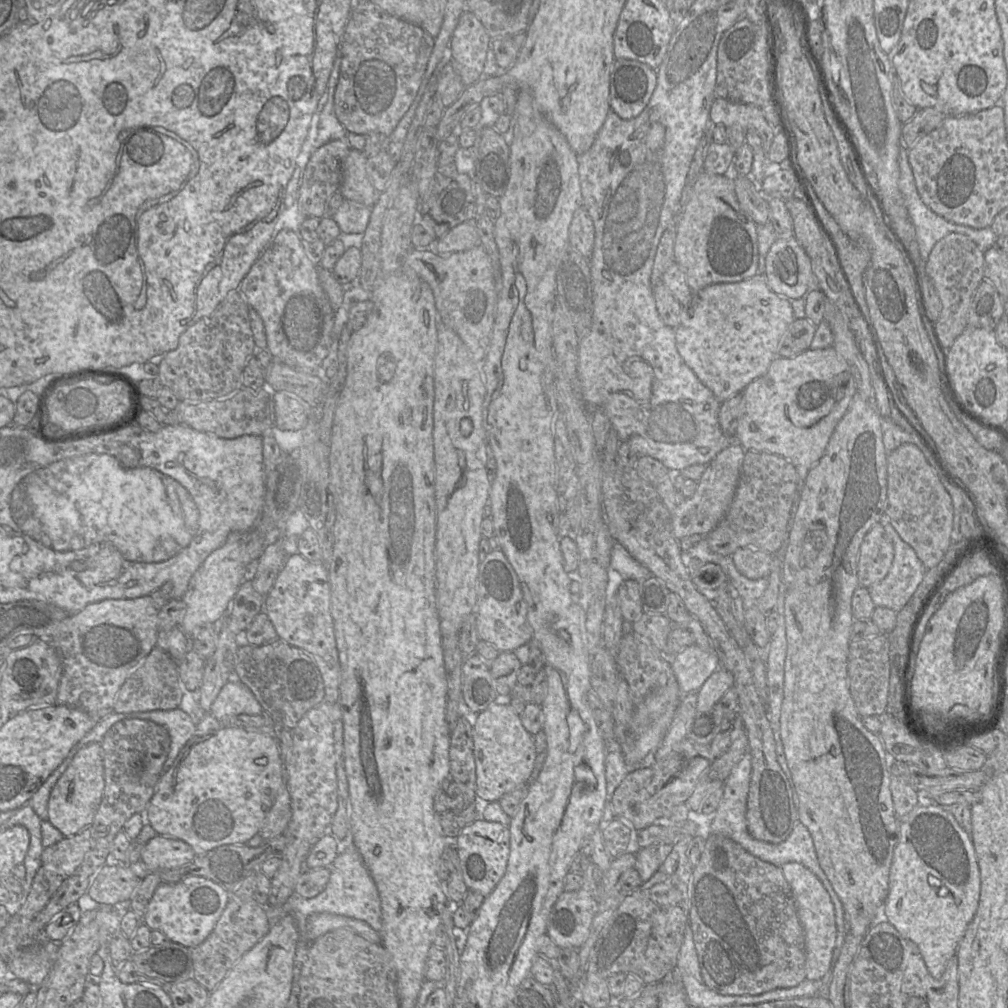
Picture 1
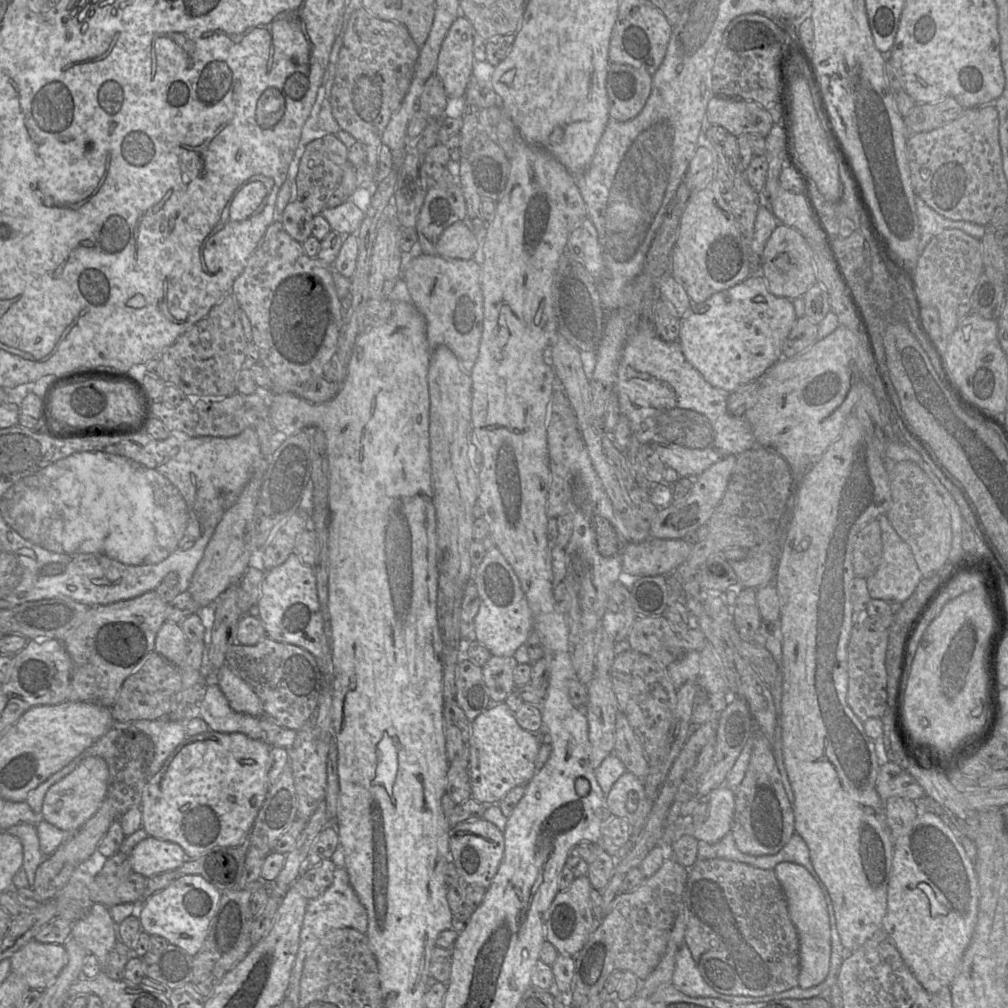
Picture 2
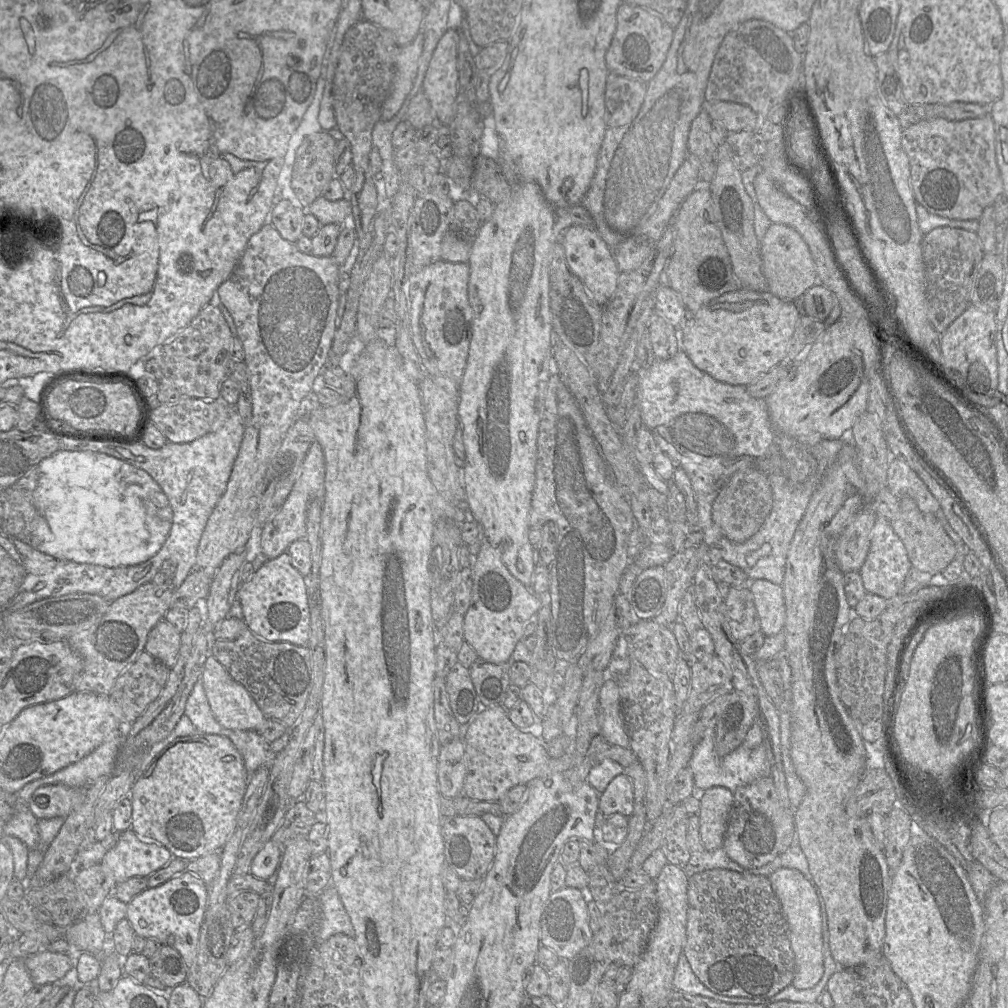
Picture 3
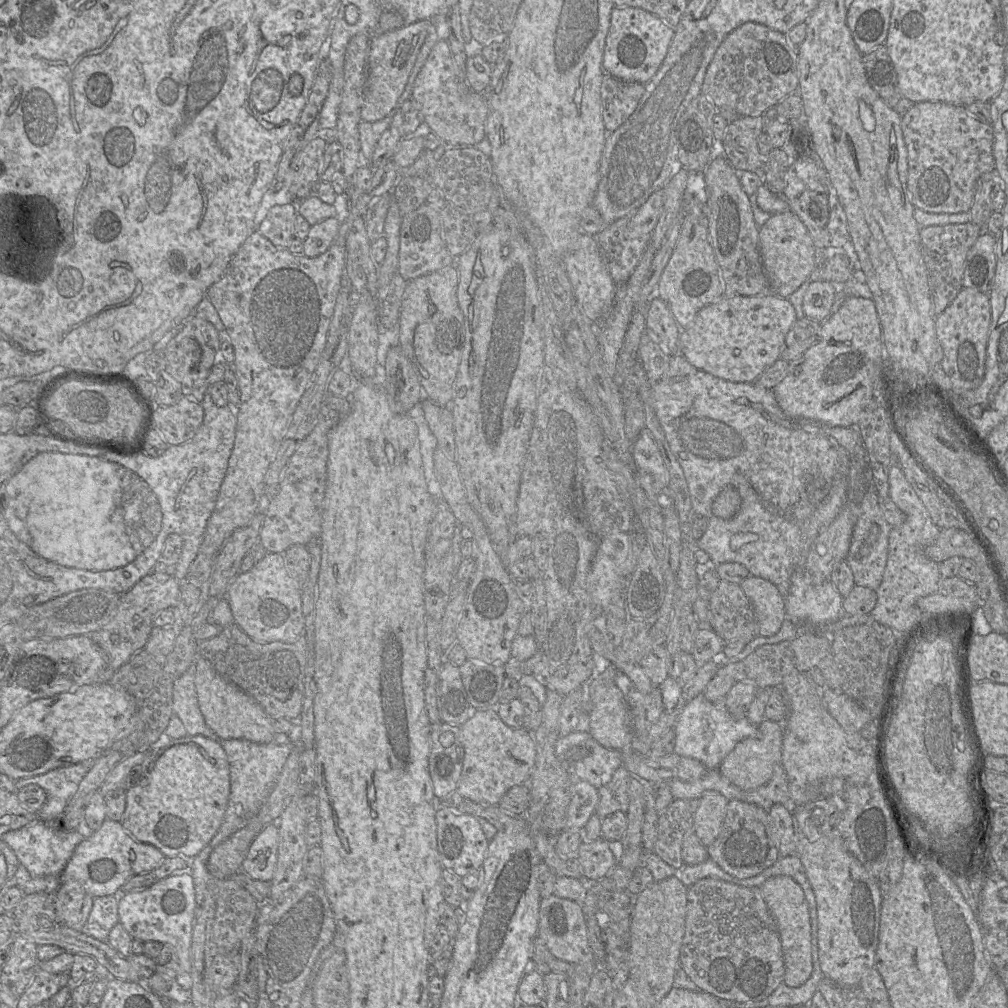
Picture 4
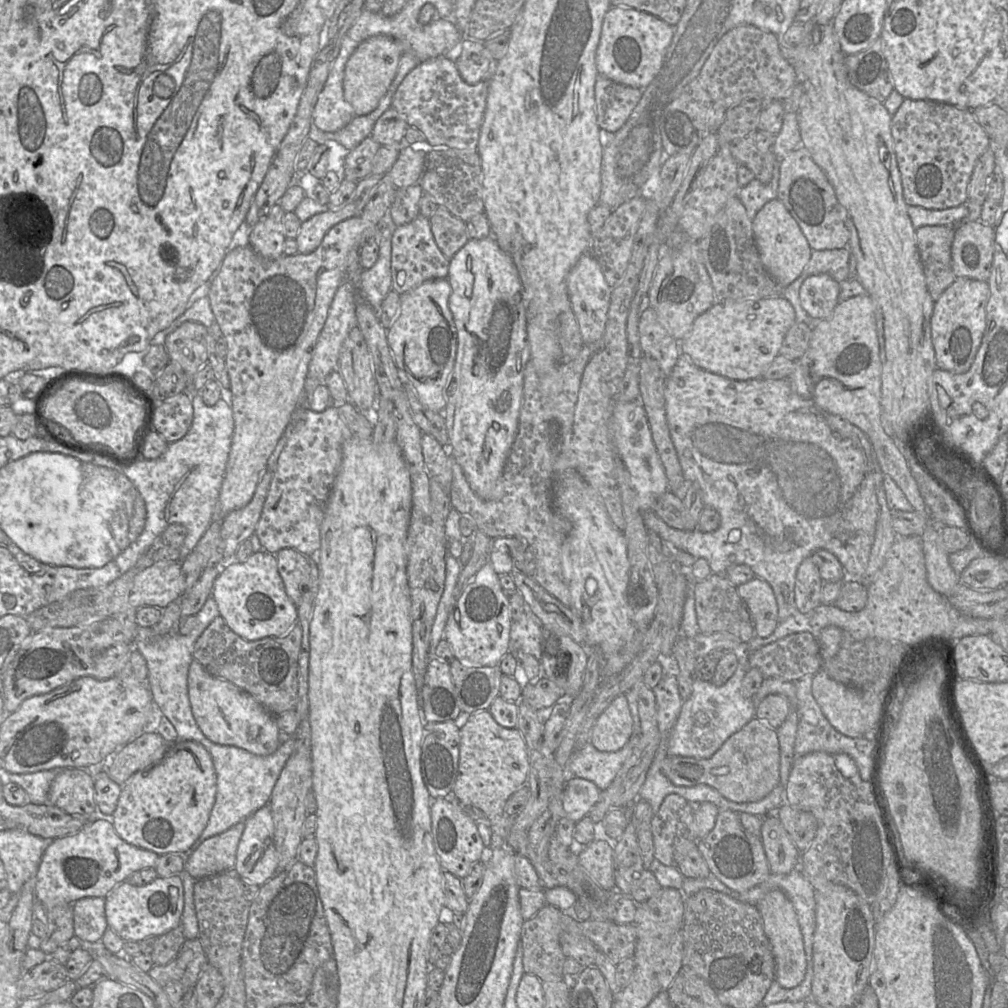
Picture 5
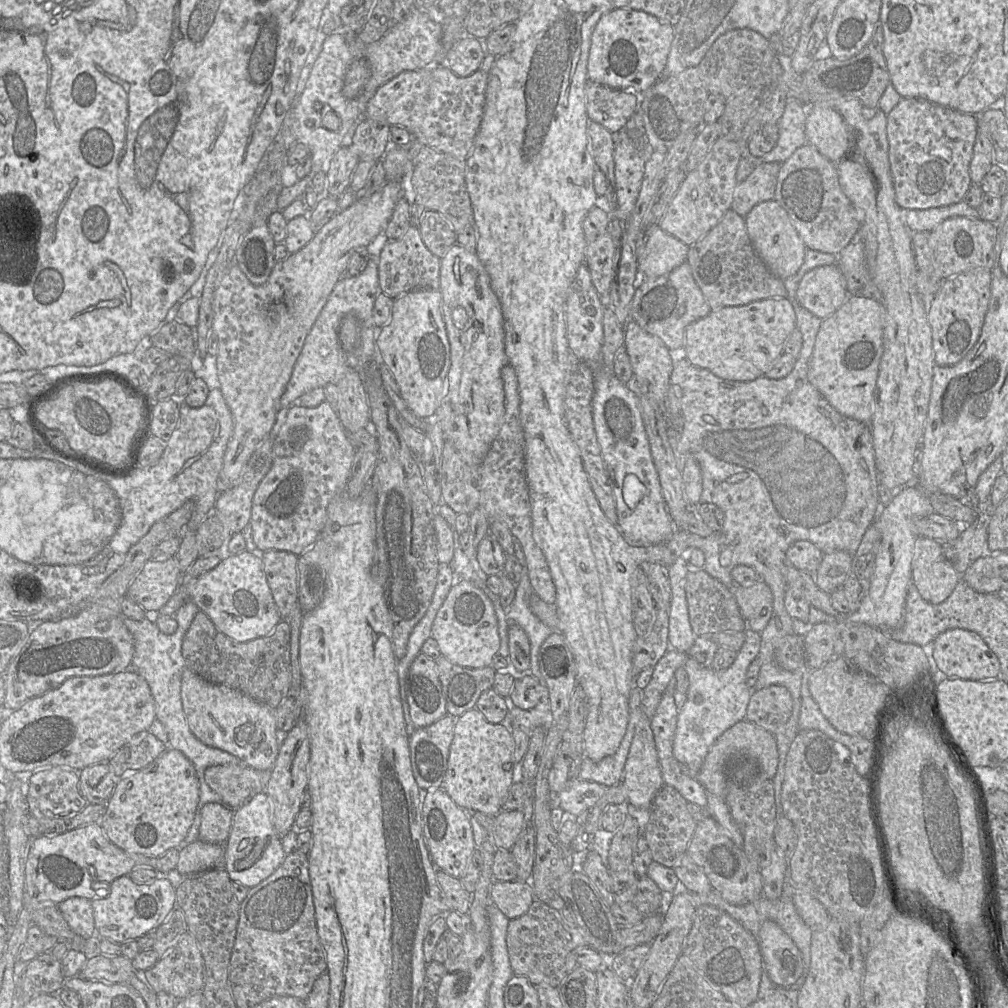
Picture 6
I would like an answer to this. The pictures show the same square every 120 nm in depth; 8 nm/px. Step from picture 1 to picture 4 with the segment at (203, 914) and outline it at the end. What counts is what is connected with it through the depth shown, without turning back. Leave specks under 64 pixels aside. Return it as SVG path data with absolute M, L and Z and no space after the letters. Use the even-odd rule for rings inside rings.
M190 873L170 875L162 880L156 880L147 888L119 895L119 923L133 939L142 942L158 941L173 947L178 956L175 981L184 990L190 990L192 986L190 951L196 915L195 888Z

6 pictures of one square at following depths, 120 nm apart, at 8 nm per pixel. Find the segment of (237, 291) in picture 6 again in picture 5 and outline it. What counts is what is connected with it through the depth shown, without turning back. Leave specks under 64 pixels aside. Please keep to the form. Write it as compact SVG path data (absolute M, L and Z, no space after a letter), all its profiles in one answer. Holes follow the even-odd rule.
M357 215L348 218L335 226L333 226L324 236L321 244L316 250L309 254L297 253L294 255L283 254L277 259L266 260L257 255L249 246L232 247L225 255L220 267L210 281L210 290L208 298L210 301L211 309L215 316L215 321L219 325L222 336L227 342L227 354L225 356L225 364L230 379L230 393L231 393L231 409L234 418L234 432L232 438L231 449L226 466L226 472L222 481L217 508L215 511L214 521L221 521L221 519L233 510L237 510L246 506L252 499L257 484L261 478L262 473L267 469L267 461L272 452L274 451L279 438L285 431L288 424L290 415L300 406L300 398L303 398L305 389L305 381L308 372L309 362L312 358L316 342L320 332L326 321L328 311L334 295L346 279L350 270L354 270L358 266L358 253L360 248L370 239L377 238L378 226L362 215Z

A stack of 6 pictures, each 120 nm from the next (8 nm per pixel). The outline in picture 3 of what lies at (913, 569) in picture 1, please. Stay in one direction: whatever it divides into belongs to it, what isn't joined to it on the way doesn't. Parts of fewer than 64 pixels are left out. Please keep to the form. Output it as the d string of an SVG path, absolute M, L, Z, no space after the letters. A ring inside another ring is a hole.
M876 515L870 532L870 546L867 557L858 571L867 593L878 595L886 600L900 593L904 579L912 568L906 549L894 532L890 521L882 515Z

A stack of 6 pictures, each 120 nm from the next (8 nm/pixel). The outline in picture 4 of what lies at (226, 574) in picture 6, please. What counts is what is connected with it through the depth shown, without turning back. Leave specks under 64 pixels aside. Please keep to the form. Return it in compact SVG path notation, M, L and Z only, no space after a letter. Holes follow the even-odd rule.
M267 553L248 572L239 573L228 587L225 599L234 623L259 643L294 643L304 629L301 589L287 573L281 553Z

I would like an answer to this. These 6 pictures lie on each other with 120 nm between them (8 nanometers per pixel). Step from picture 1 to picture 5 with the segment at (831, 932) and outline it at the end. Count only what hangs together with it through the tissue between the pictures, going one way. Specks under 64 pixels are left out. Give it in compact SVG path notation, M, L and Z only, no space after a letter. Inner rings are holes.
M780 890L766 893L757 907L763 919L764 931L769 939L775 959L775 980L786 989L798 986L804 979L807 967L803 935L793 904Z

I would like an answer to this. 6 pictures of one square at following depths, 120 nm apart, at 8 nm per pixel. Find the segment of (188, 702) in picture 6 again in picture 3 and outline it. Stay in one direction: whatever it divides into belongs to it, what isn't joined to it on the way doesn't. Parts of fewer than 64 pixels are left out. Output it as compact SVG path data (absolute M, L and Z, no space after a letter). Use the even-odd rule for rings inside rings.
M214 656L206 659L201 677L210 708L223 727L231 730L260 730L267 718L246 688L235 681Z

